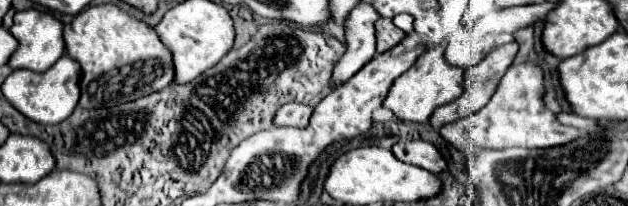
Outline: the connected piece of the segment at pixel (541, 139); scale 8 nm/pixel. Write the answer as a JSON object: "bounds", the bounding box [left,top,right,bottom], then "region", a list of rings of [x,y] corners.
{"bounds":[439,62,579,150],"region":[[[521,62],[513,64],[507,74],[501,78],[497,92],[489,100],[485,108],[457,120],[453,124],[445,124],[439,134],[445,142],[455,146],[457,150],[469,148],[553,148],[559,144],[569,144],[569,140],[577,140],[579,130],[571,126],[563,126],[555,114],[545,106],[545,80],[543,70],[537,62]]]}

